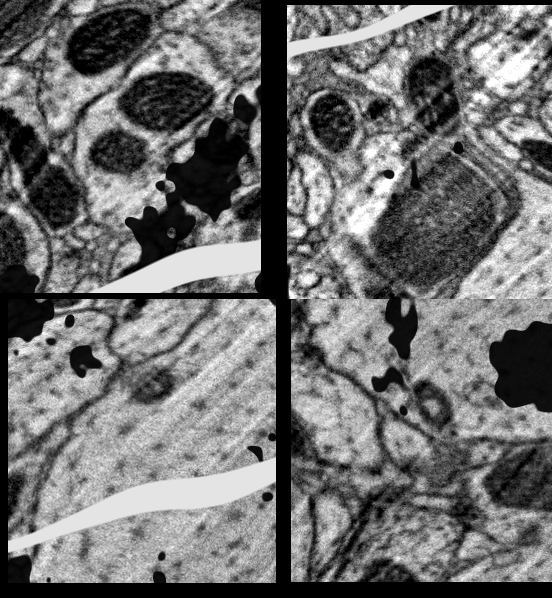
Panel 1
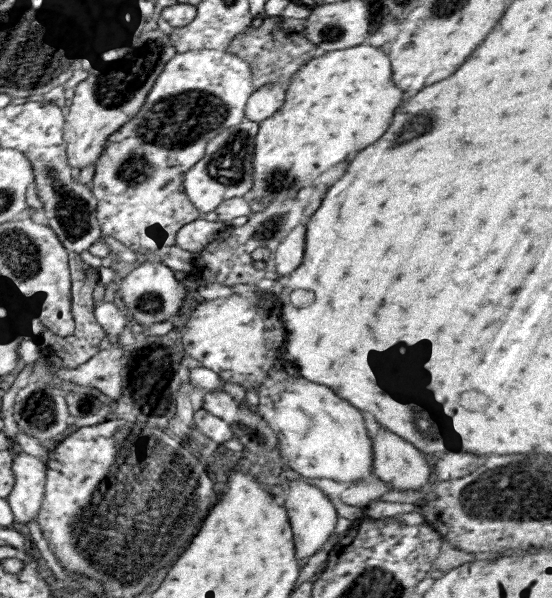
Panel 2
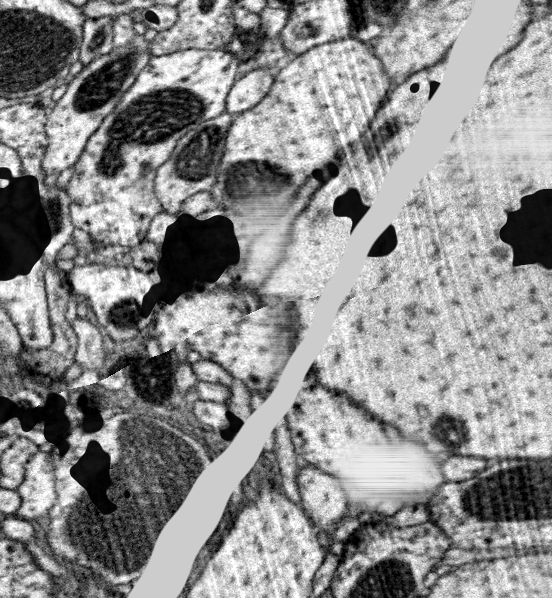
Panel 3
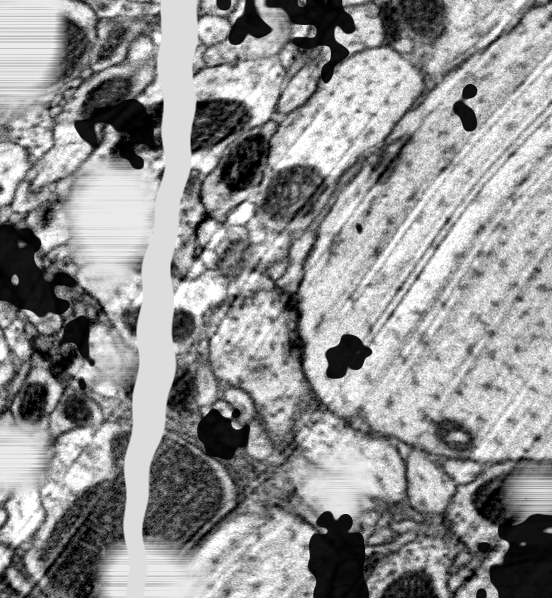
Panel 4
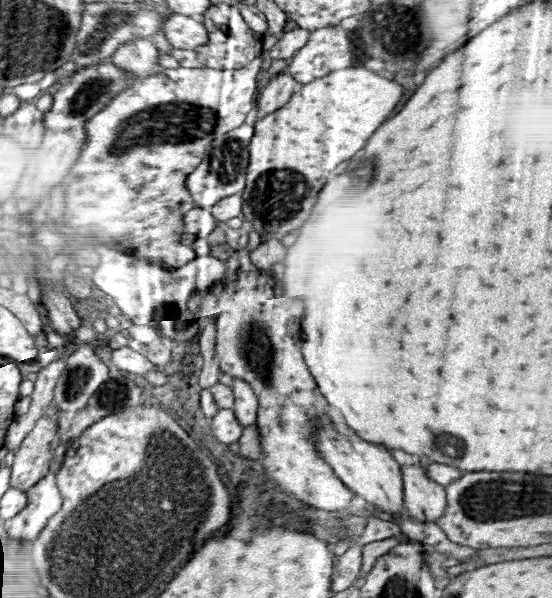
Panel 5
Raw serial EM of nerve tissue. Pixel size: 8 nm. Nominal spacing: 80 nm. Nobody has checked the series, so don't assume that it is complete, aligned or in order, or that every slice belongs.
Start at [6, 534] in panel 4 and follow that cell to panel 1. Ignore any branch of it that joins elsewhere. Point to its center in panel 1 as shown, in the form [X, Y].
[314, 176]

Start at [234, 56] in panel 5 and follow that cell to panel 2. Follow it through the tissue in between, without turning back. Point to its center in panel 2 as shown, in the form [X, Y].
[223, 14]

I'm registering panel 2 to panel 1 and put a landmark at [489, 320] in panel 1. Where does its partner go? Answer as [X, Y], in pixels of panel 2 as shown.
[474, 329]

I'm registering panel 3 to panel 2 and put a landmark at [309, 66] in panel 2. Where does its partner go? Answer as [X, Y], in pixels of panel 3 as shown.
[291, 59]

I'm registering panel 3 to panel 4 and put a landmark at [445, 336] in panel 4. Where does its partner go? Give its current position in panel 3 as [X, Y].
[461, 341]

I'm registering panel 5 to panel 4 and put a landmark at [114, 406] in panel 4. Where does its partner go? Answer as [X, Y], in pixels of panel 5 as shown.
[152, 394]

